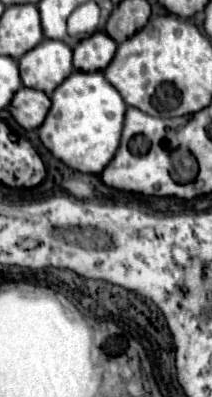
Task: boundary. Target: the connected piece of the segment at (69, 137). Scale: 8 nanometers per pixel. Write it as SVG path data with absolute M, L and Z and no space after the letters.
M71 72L51 94L51 110L39 128L43 146L59 158L63 164L87 172L99 174L113 158L125 116L125 102L121 94L103 78L101 72Z

